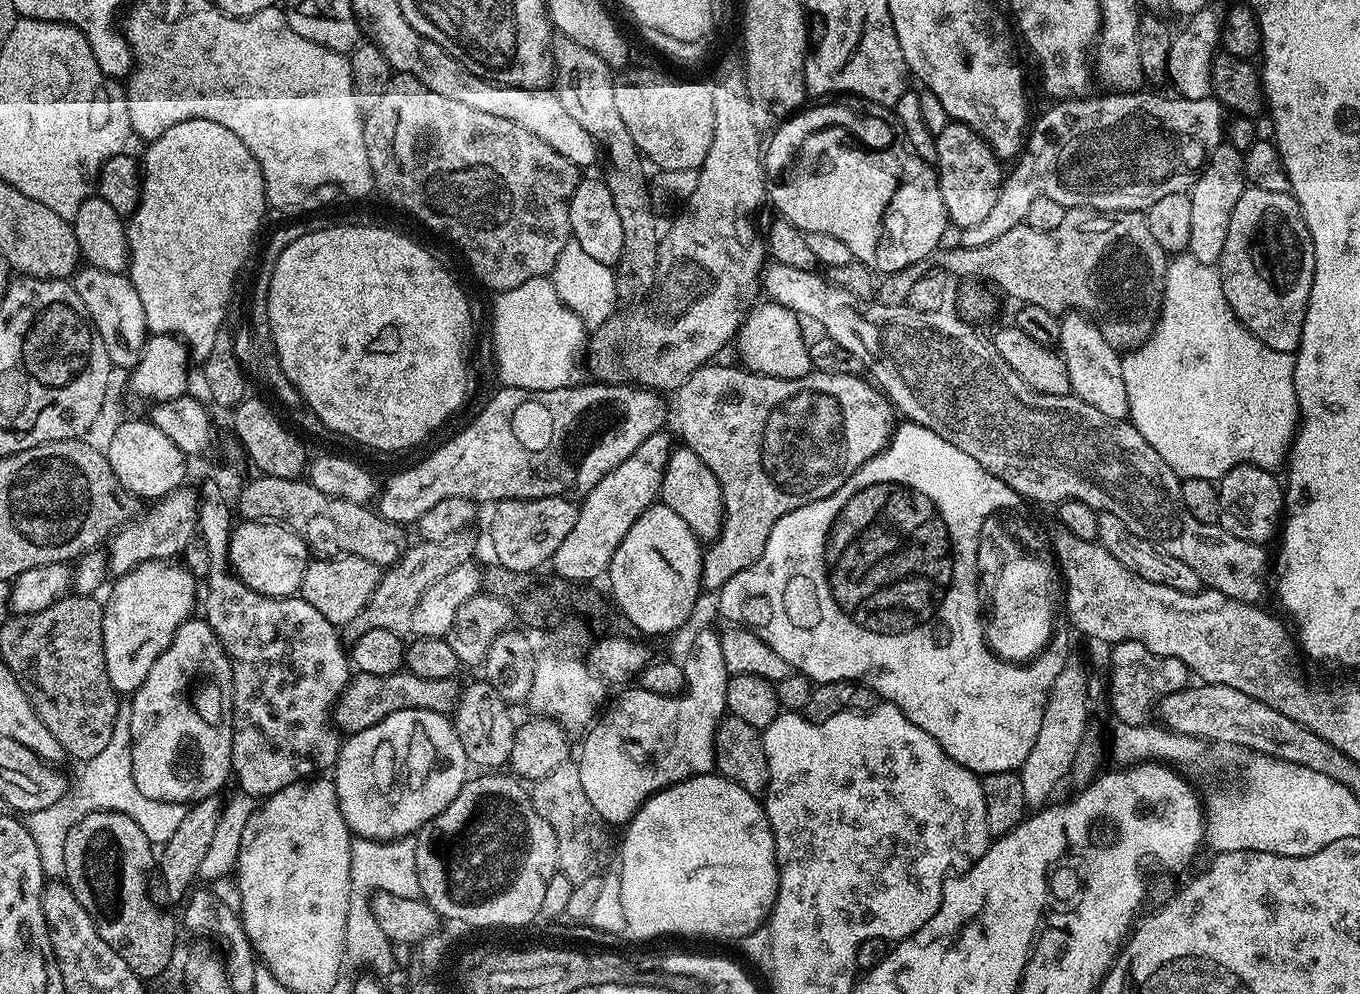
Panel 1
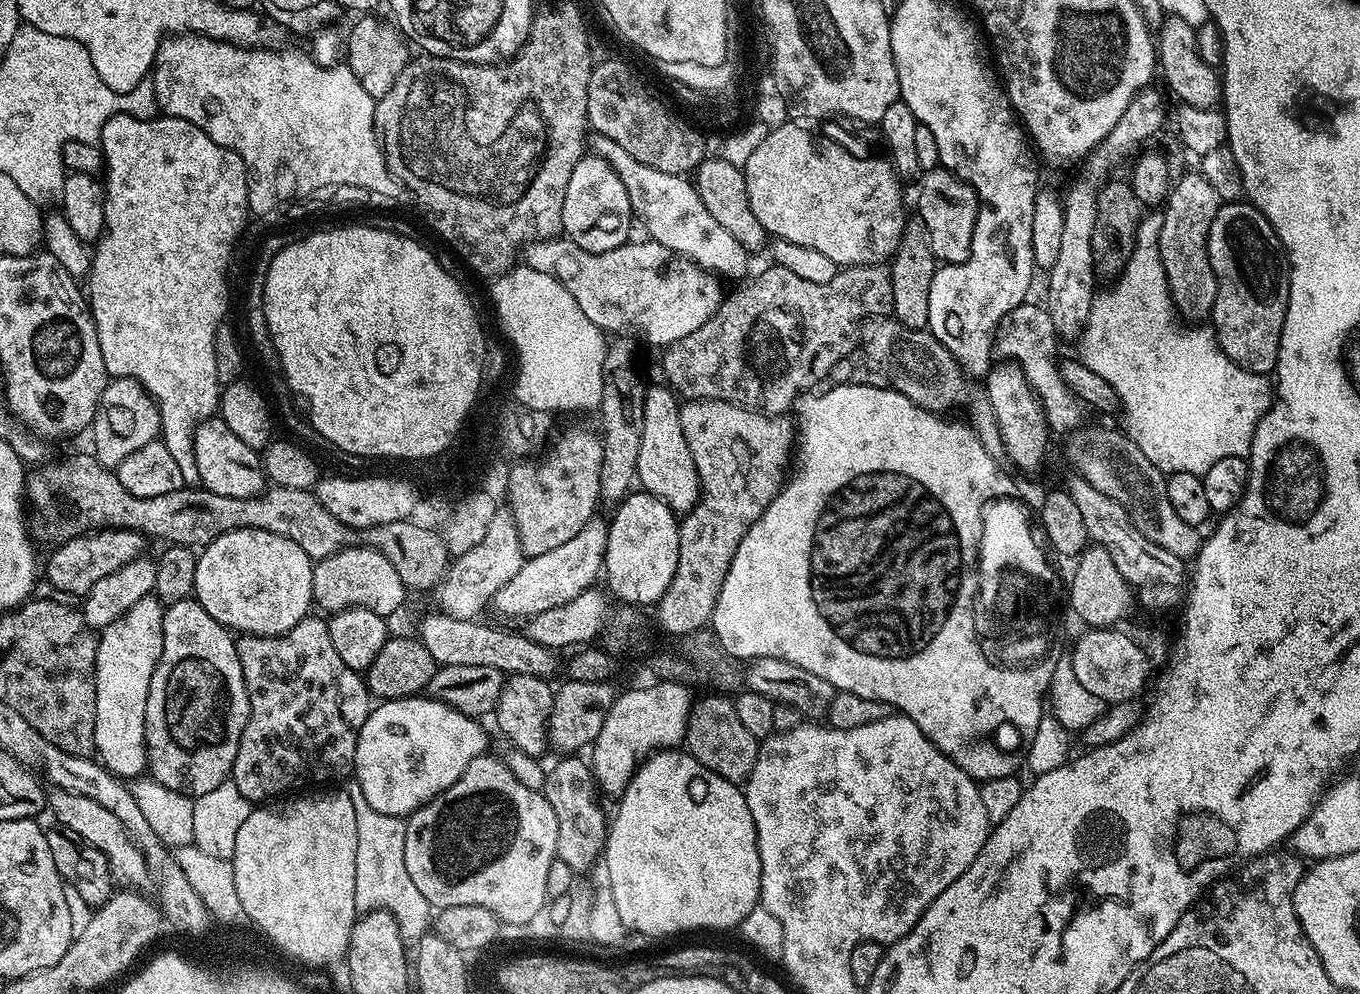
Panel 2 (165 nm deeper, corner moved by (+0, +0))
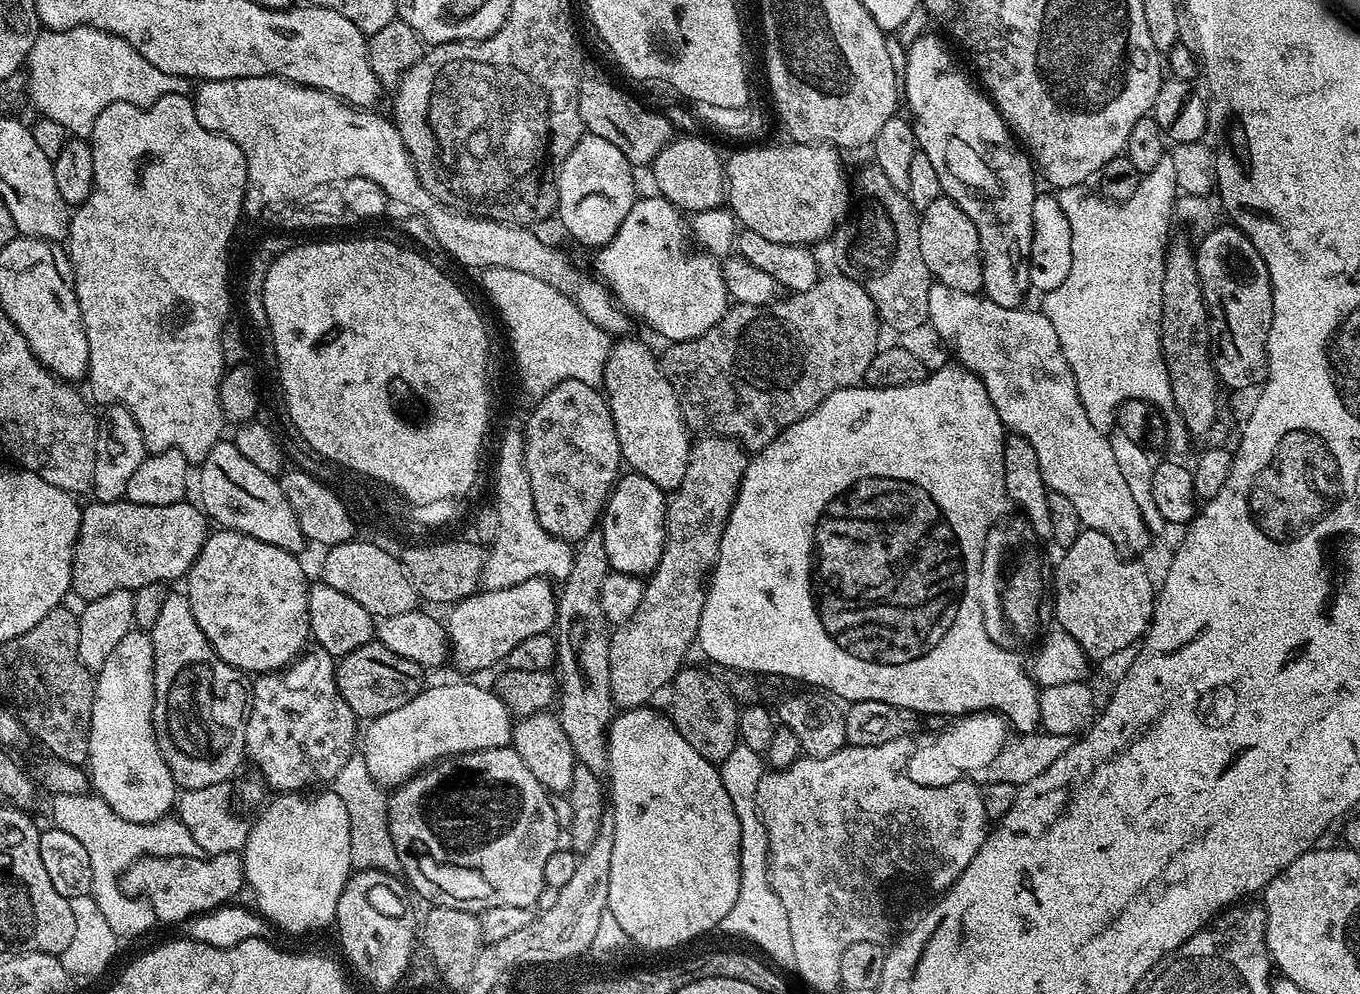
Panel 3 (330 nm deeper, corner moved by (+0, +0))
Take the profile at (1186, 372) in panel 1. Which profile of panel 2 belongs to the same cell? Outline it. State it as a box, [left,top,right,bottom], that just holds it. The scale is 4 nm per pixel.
[1082,210,1274,478]

